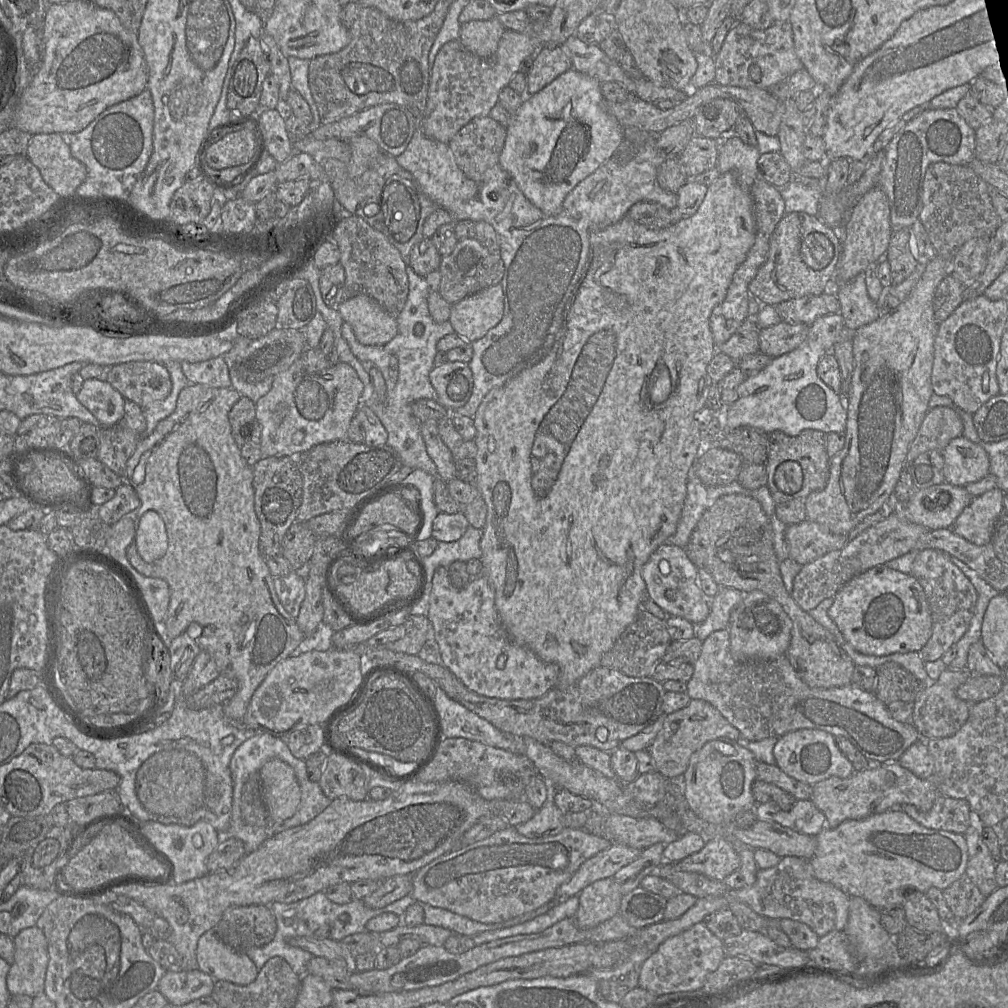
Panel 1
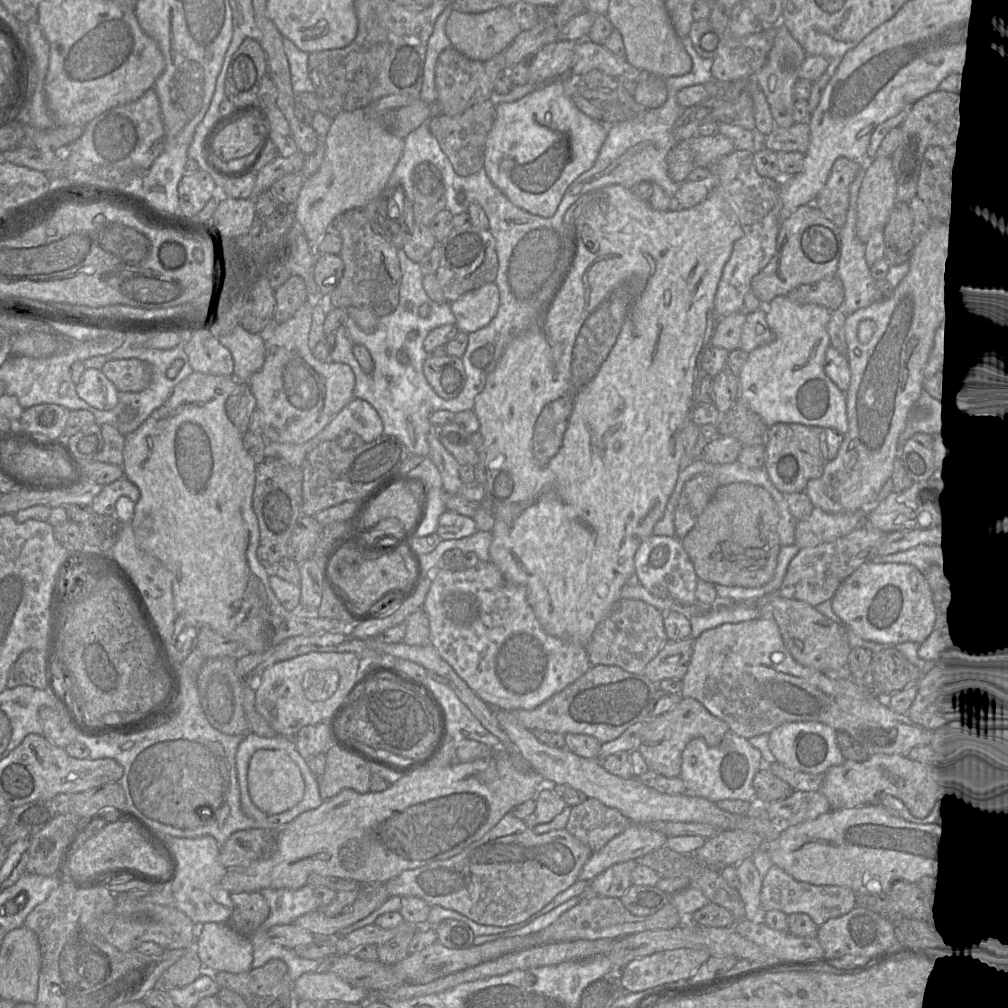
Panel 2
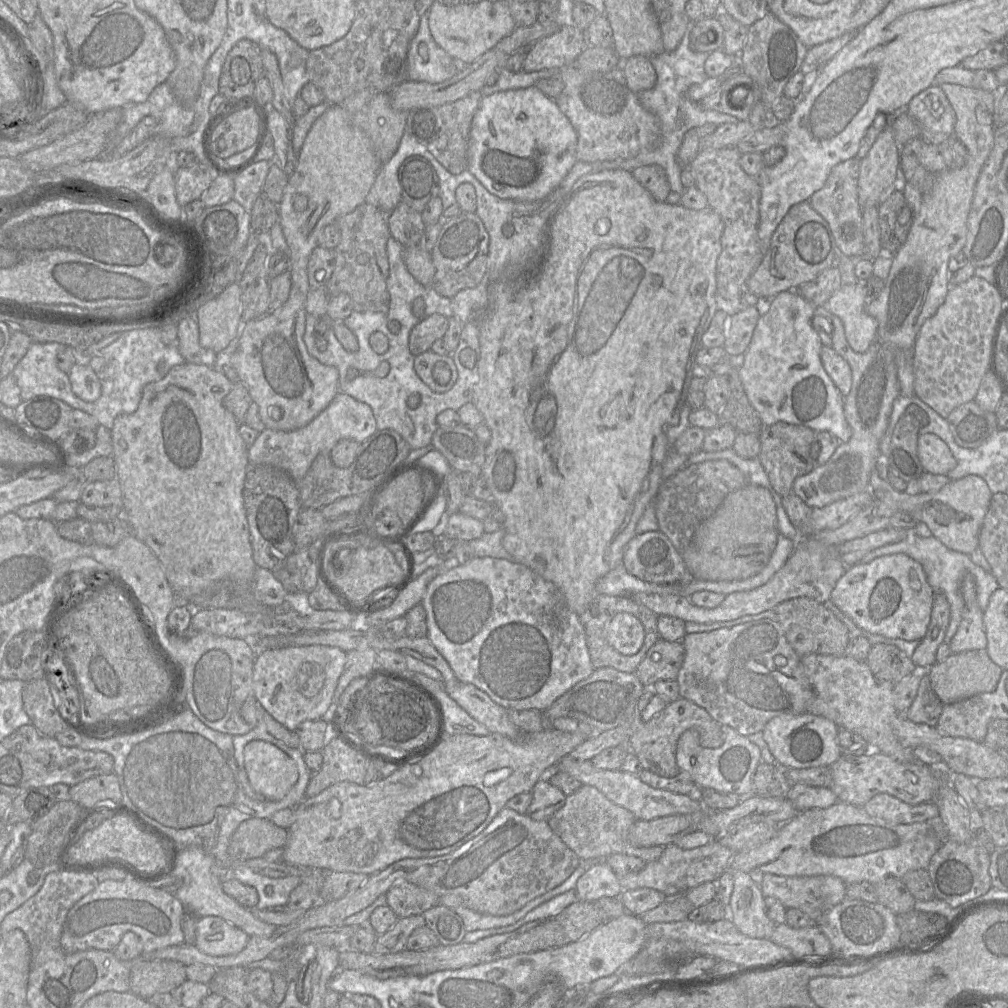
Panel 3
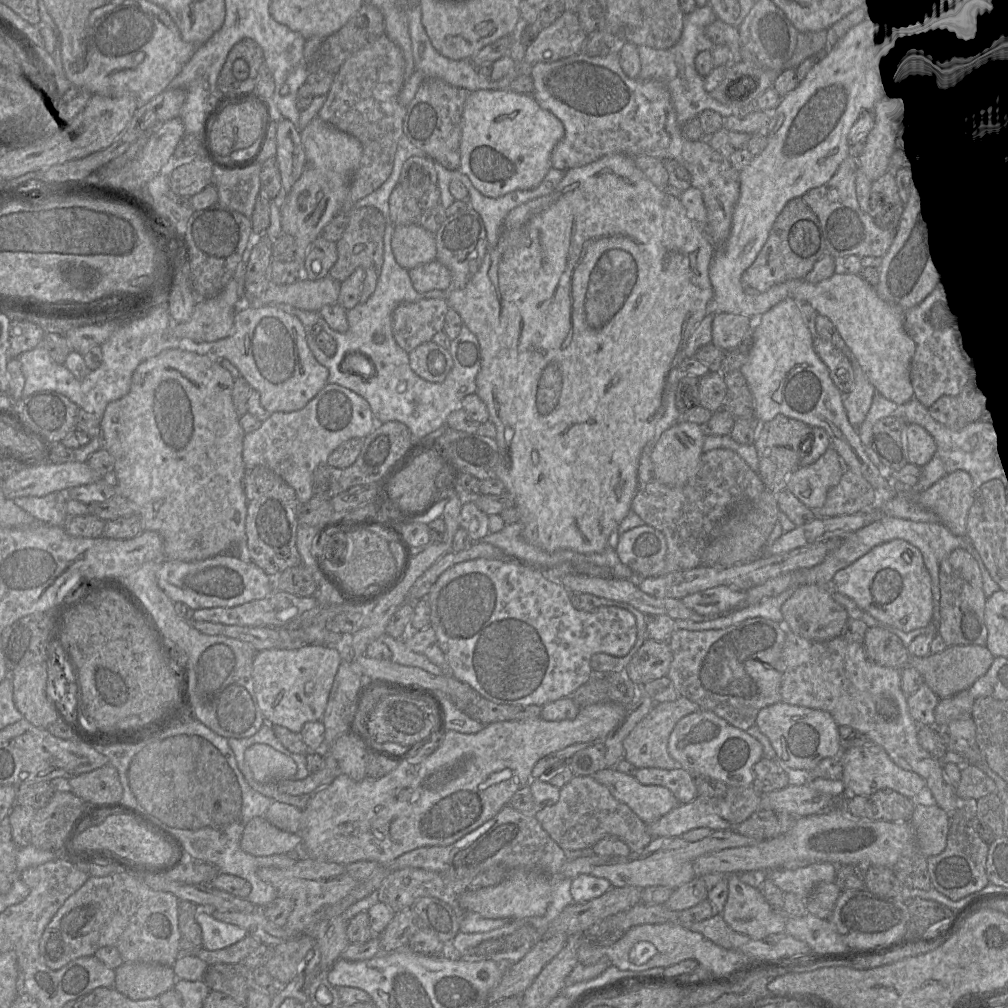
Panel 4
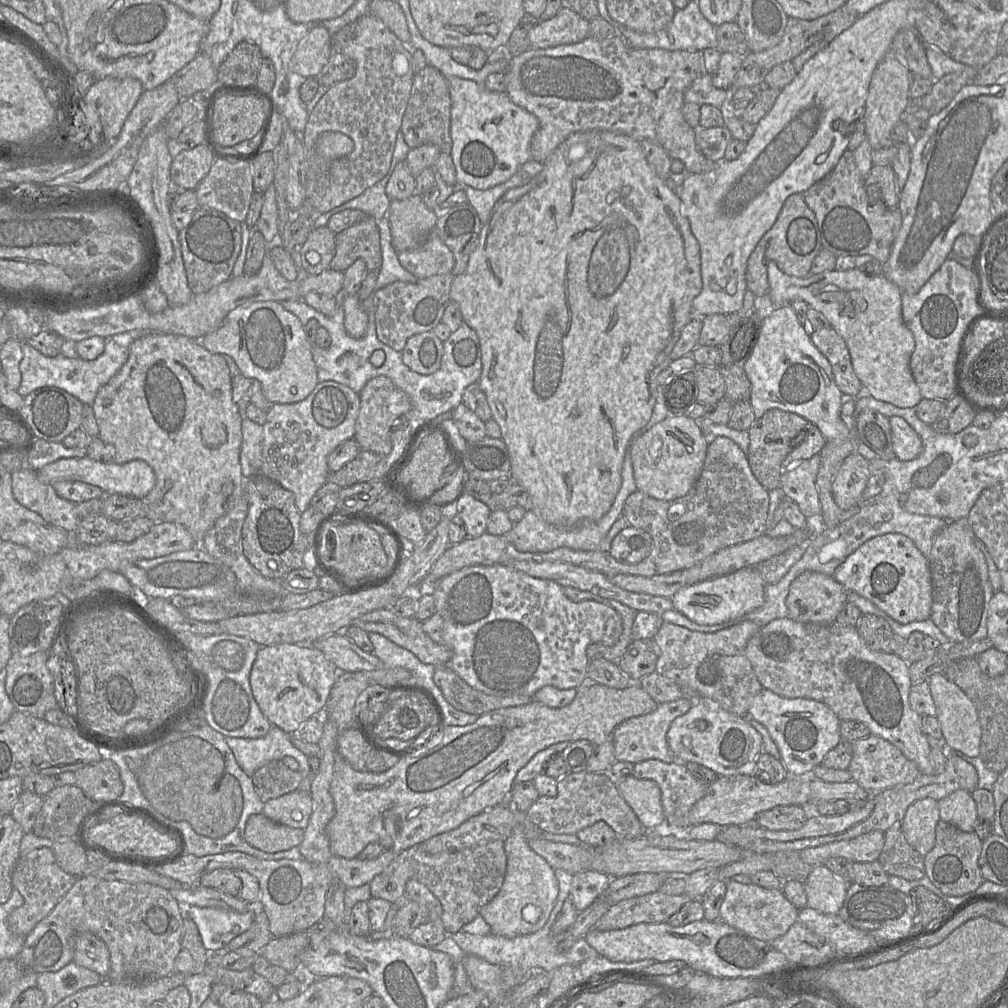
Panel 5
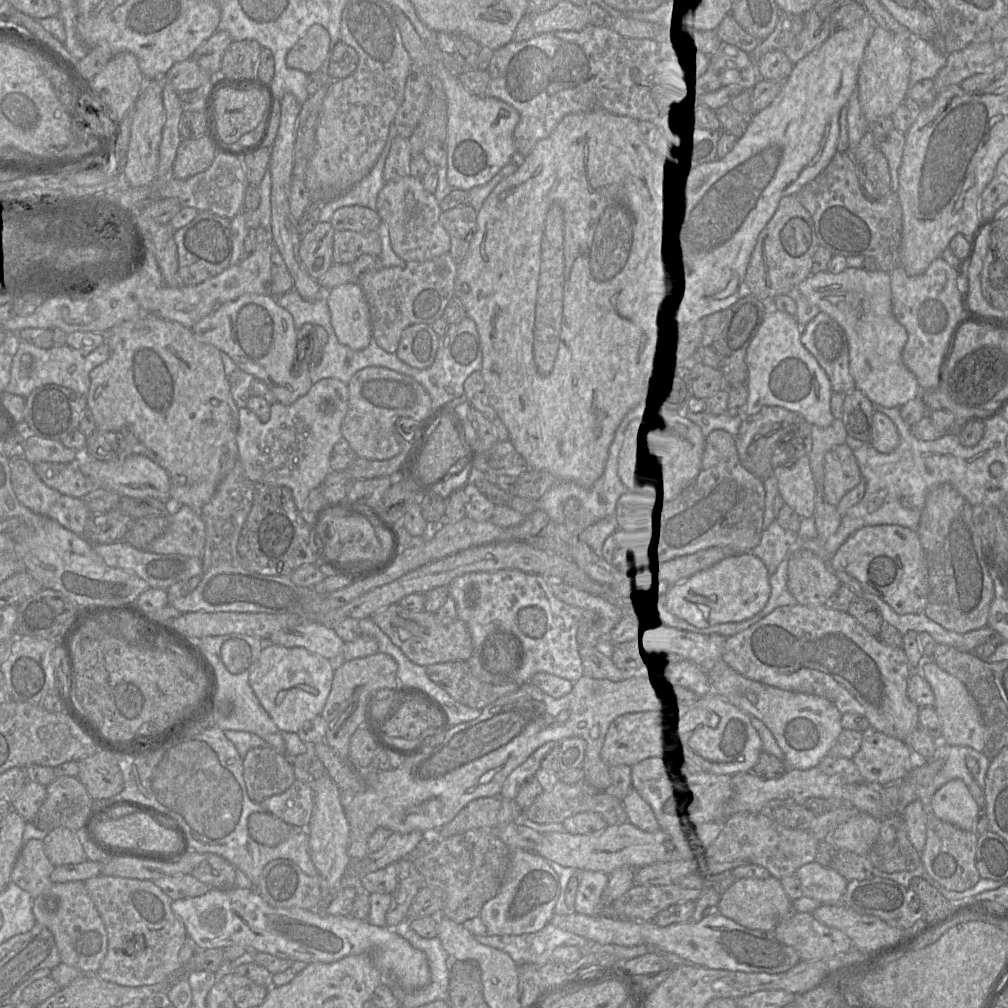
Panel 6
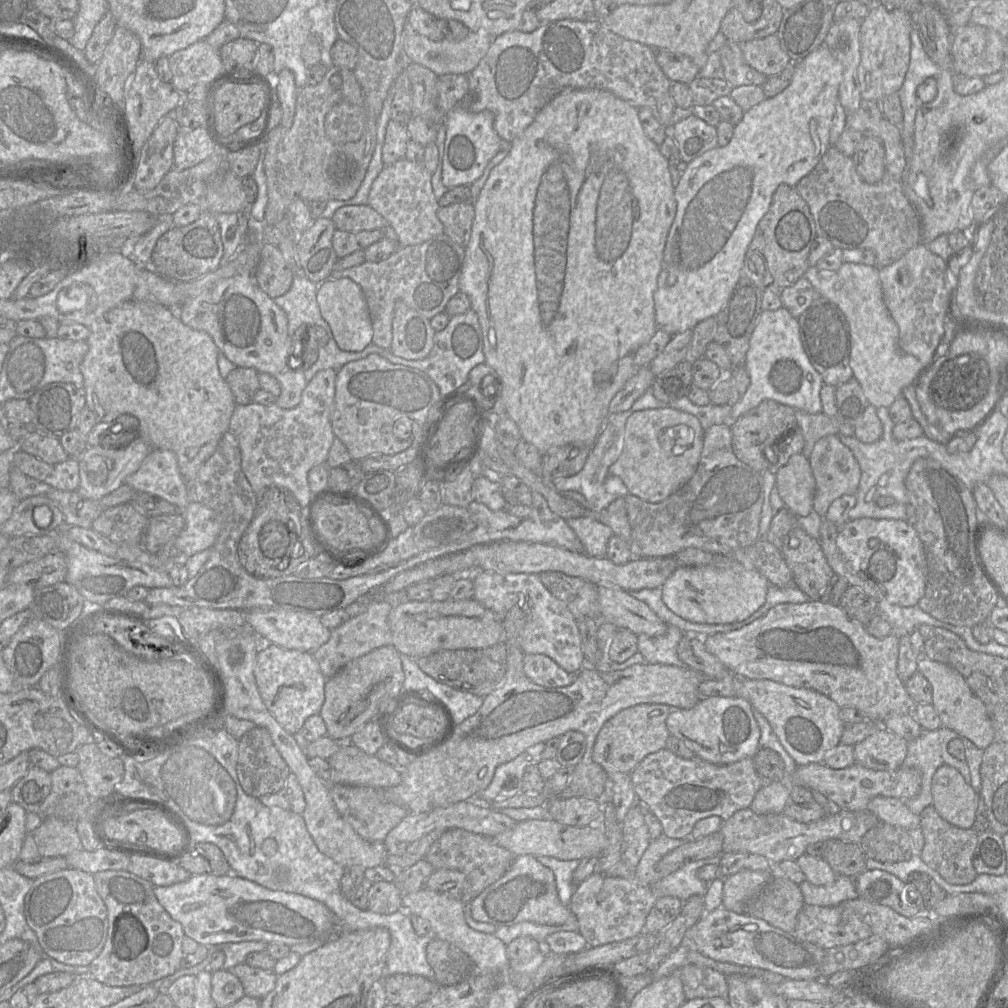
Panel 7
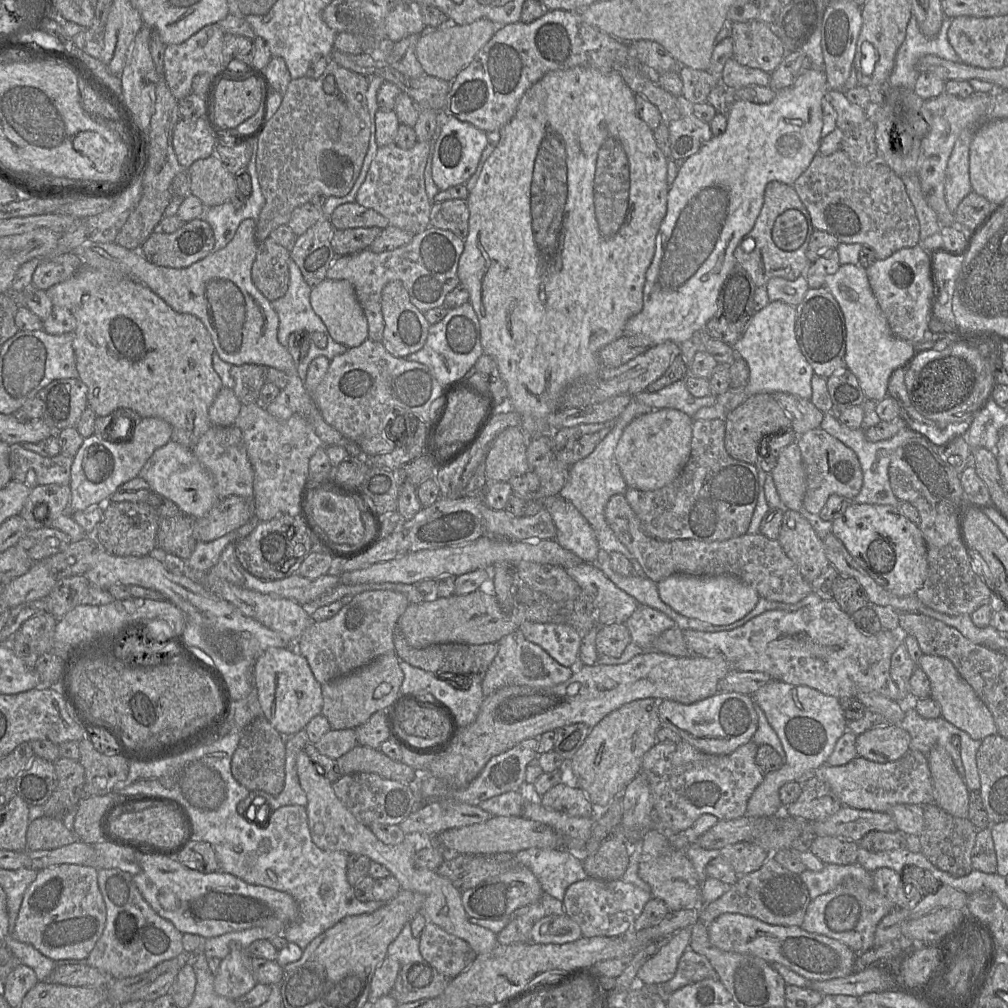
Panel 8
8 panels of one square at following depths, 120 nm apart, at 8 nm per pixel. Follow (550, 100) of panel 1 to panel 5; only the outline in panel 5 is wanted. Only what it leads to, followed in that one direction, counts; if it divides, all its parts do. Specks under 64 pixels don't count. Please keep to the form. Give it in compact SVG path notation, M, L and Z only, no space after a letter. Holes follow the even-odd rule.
M446 76L451 96L452 138L451 157L455 166L457 184L486 190L510 179L519 167L531 160L531 140L539 127L538 119L526 109L516 105L506 92L492 92L472 80Z

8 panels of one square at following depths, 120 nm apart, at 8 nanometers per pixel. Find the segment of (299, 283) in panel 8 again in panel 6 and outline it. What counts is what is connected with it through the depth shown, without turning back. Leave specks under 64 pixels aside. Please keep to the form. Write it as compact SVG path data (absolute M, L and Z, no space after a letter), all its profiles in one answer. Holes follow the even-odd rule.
M293 289L276 297L276 301L278 305L291 313L297 331L302 325L308 322L324 327L328 334L334 334L331 329L331 327L333 327L331 315L325 297L308 301L303 299L299 293Z

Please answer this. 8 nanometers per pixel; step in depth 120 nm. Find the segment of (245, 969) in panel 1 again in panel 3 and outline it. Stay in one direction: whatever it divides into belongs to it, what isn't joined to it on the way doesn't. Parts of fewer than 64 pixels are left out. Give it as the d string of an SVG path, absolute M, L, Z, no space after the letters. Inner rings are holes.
M204 916L197 921L195 946L211 956L227 956L241 952L250 937L243 930L216 916Z

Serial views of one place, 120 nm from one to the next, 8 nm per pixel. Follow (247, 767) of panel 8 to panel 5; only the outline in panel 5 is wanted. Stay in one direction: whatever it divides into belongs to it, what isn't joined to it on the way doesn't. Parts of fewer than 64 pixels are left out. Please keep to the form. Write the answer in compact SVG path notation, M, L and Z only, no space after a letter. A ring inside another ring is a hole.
M282 760L268 762L251 778L255 791L263 803L298 789L310 793L311 778L305 778L299 771L291 770Z

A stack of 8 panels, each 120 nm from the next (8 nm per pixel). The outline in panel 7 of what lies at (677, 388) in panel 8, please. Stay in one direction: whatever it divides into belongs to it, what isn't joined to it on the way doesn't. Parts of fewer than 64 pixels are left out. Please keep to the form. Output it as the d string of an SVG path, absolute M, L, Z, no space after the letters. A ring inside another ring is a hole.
M682 397L669 404L669 407L694 415L700 421L702 429L705 431L713 425L726 424L730 427L736 419L731 417L731 404L714 405L709 403L705 406L693 404L688 397Z

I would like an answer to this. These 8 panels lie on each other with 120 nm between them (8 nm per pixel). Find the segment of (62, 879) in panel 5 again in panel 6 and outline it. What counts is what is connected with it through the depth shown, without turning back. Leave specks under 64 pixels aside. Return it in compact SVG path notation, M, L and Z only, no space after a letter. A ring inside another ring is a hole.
M31 839L24 843L17 857L11 872L11 881L27 891L33 899L36 899L52 886L51 873L54 868L55 866L49 861L45 853L43 841Z

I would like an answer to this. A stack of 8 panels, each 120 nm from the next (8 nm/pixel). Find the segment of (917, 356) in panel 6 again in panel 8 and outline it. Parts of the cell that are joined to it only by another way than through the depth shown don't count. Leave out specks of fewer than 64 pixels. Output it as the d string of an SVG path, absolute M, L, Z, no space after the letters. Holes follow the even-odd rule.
M920 244L902 248L886 259L877 259L866 267L866 273L873 294L893 334L911 344L917 344L928 337L934 297L931 253Z

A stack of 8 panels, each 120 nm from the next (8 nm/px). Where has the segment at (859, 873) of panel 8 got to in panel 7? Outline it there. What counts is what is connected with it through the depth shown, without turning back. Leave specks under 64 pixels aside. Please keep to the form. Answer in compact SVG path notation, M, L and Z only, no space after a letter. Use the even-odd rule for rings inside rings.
M837 876L829 885L816 886L807 880L799 884L805 905L831 907L858 898L854 878Z

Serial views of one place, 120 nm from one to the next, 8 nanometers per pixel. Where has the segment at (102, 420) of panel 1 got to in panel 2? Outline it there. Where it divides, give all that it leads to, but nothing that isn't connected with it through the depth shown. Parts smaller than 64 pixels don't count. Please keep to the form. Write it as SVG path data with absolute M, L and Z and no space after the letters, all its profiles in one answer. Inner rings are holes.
M85 369L76 391L82 400L99 410L111 410L119 401L119 390L101 369Z

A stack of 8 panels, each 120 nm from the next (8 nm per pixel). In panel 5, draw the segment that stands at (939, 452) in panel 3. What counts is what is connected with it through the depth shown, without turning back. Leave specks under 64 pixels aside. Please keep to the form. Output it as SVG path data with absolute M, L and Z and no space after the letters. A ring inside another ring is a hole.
M888 417L891 425L893 450L900 461L917 458L923 451L923 444L916 431L901 417Z

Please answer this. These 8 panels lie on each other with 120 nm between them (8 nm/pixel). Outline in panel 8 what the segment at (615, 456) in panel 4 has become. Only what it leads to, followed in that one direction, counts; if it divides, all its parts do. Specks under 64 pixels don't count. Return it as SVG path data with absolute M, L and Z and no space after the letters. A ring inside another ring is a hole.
M577 66L567 70L551 71L532 85L522 96L513 118L500 130L500 140L492 154L483 165L481 174L475 187L470 191L466 200L469 208L469 233L464 242L464 250L458 264L460 283L469 291L469 302L474 308L480 323L481 344L485 354L492 356L498 365L501 378L508 390L508 401L505 407L515 410L521 415L521 428L528 438L541 435L553 435L554 430L546 421L546 417L560 409L560 397L572 382L589 376L596 376L603 367L599 360L599 352L603 347L625 335L625 326L630 318L638 314L643 308L643 292L646 272L651 265L656 247L656 237L667 211L667 162L668 159L658 148L653 136L653 130L639 117L635 104L634 92L627 86L621 75L616 72L602 72L598 69Z

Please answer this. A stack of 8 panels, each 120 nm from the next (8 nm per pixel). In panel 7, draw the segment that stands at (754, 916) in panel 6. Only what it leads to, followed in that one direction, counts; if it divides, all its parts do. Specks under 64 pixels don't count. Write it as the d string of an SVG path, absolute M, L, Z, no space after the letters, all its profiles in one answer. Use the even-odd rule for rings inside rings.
M742 870L723 879L722 907L744 913L746 904L769 882L772 871Z

